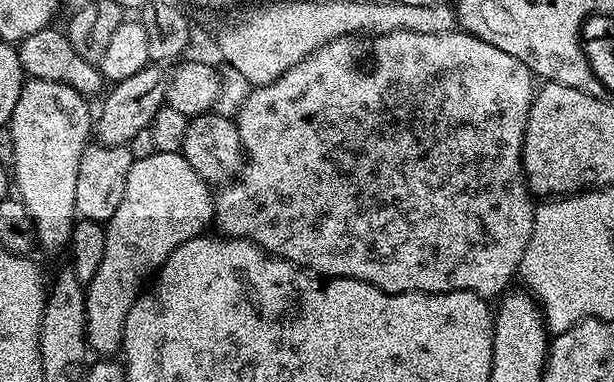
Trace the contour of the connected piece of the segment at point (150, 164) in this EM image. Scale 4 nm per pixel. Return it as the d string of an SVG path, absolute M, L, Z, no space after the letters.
M155 151L147 158L140 158L132 163L132 171L128 171L128 184L124 187L124 199L120 199L120 207L116 207L116 215L112 215L112 219L105 222L104 259L100 259L100 267L96 275L89 285L85 286L86 343L91 354L98 353L94 355L102 359L110 359L121 350L124 319L128 319L128 311L136 303L144 286L162 268L168 255L172 255L172 251L180 247L180 243L205 234L213 220L214 193L211 186L200 174L192 171L188 159L184 159L181 152Z

